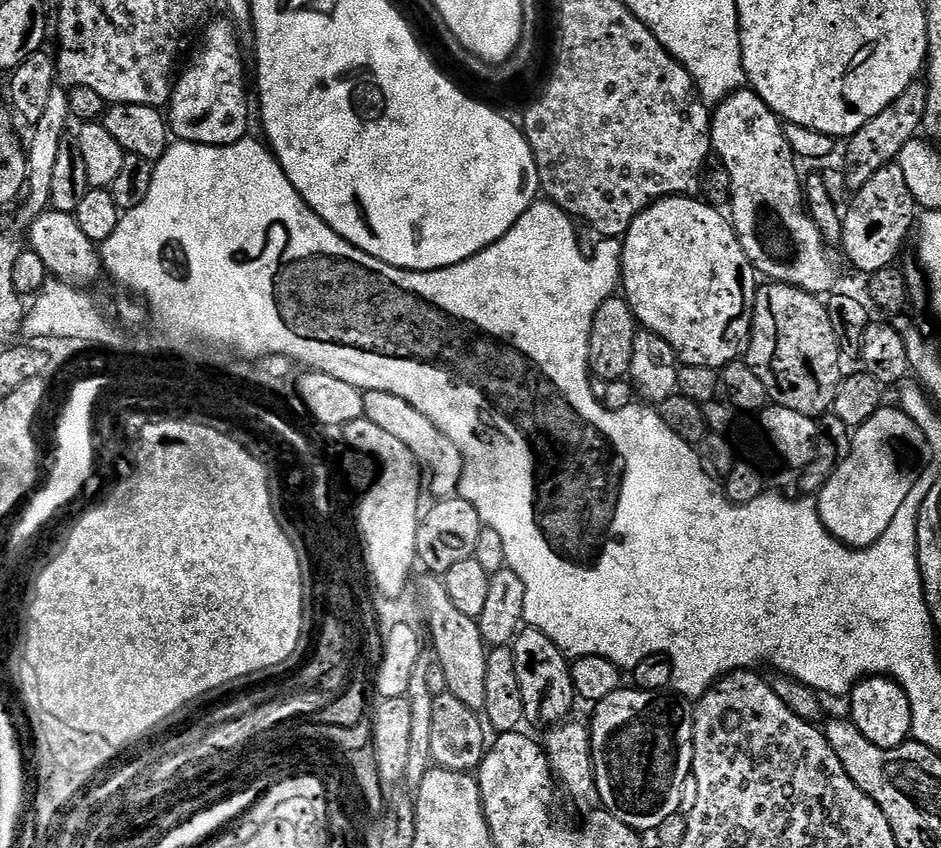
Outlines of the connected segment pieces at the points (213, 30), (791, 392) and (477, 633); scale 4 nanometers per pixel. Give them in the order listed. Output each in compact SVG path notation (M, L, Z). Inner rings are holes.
M227 18L214 20L203 29L205 32L200 40L200 49L193 54L192 61L184 68L184 73L182 68L179 75L175 77L172 85L172 99L166 105L166 119L171 135L177 141L221 148L237 144L249 135L248 88L244 85L244 60L240 57L242 45L236 27Z
M761 283L756 289L752 331L746 341L746 359L750 370L754 370L762 386L766 386L766 394L773 405L798 411L811 418L820 418L831 409L834 394L838 394L842 379L842 353L838 338L834 338L834 326L830 326L828 305L819 295L804 292L789 284Z
M424 574L416 584L416 592L424 603L424 620L432 635L430 648L432 646L436 651L435 663L440 664L442 674L446 674L448 692L467 708L483 709L486 702L486 658L490 649L484 643L477 617L462 614L462 610L450 602L450 594L446 594L446 586L439 575Z

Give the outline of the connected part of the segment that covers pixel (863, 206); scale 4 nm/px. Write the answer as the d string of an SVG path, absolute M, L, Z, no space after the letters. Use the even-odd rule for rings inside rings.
M893 162L878 170L878 174L874 174L874 178L870 178L870 182L866 182L866 186L859 188L853 196L847 205L844 229L840 232L849 262L864 274L893 267L897 263L896 255L903 250L908 235L911 232L913 235L918 220L918 205L914 194L910 194L910 186L906 186L899 163Z

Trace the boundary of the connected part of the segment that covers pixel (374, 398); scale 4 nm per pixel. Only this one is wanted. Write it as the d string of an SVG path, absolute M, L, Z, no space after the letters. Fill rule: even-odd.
M364 392L364 415L374 426L382 426L386 434L394 434L398 442L412 451L413 457L421 465L428 464L432 471L432 492L436 498L452 498L457 495L460 479L464 473L464 456L458 446L446 434L426 418L426 414L410 406L406 398L398 398L398 394L385 392Z

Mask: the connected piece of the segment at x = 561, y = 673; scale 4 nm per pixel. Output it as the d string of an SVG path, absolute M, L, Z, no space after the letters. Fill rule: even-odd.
M525 627L514 641L515 662L518 670L518 686L522 689L522 706L525 717L536 724L548 724L555 726L565 723L572 712L572 707L578 704L578 697L574 690L572 681L572 666L569 657L563 652L555 642L546 638L542 630Z

